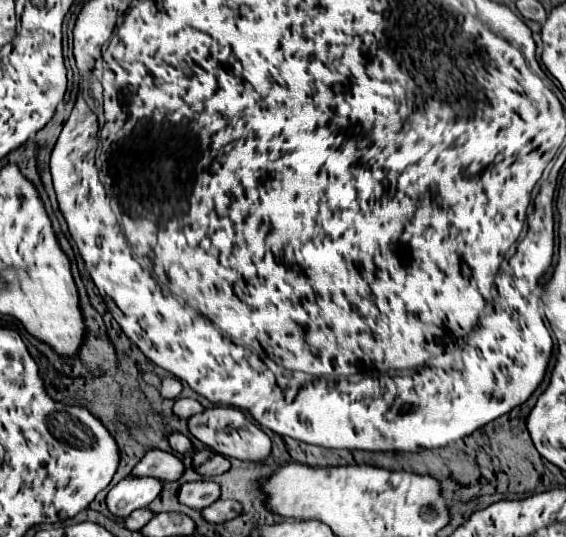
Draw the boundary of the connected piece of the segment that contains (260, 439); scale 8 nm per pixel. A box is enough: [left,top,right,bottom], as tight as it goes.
[188,406,270,460]

